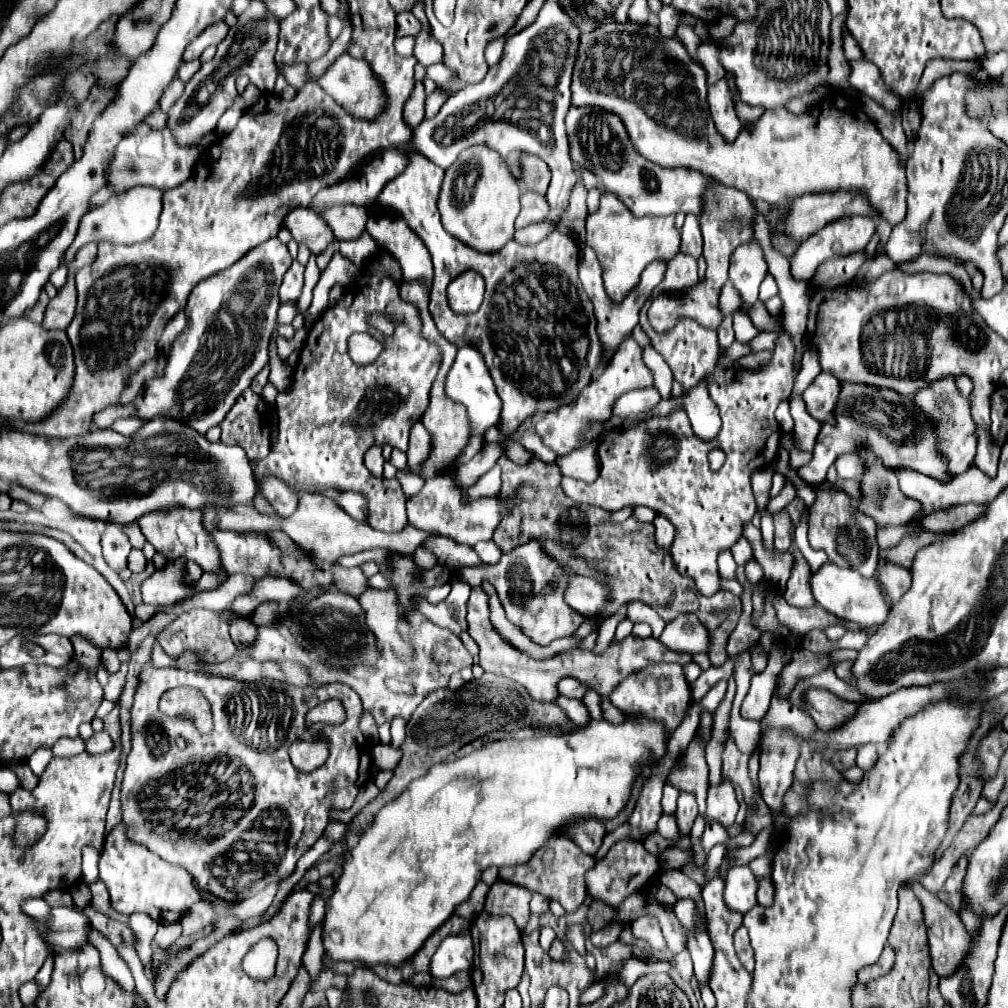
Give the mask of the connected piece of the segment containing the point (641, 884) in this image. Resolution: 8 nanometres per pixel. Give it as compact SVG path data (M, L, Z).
M620 841L608 851L608 855L602 861L598 861L594 865L594 869L590 869L586 873L586 889L592 897L602 899L610 907L618 909L626 897L644 891L660 869L662 869L660 867L660 857L650 855L642 843L638 843L638 841Z

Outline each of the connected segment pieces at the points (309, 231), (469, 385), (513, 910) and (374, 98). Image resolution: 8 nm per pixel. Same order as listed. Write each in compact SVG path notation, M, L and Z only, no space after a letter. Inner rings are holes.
M304 207L292 209L290 215L284 219L284 227L292 231L298 243L304 241L314 253L322 253L330 243L336 243L336 237L326 221L322 221L322 217Z
M474 347L458 349L456 361L454 361L454 365L448 373L448 379L446 379L446 395L456 403L466 405L468 419L472 423L472 439L470 439L466 451L452 466L450 472L454 473L460 464L467 463L480 451L480 445L484 441L484 431L492 425L498 425L498 417L500 417L500 397L496 393L496 387L494 387L494 381L490 377L490 371L484 363L484 357L482 357L482 353L478 353L478 349L474 349Z
M496 881L488 891L484 911L490 915L508 915L516 921L518 929L524 929L530 915L530 897L532 893L524 887Z
M344 53L328 71L324 77L318 79L318 85L324 87L324 91L342 107L346 109L352 117L358 119L368 119L374 121L376 117L380 117L388 105L388 97L386 97L386 89L380 89L382 83L378 81L378 77L374 77L374 71L370 71L370 65L366 65L366 61L350 57L348 53Z

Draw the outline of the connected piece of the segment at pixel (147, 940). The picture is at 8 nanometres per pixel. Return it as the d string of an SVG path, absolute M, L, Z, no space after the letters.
M132 913L128 927L134 931L134 935L138 939L136 951L138 951L142 965L144 965L144 975L154 985L156 979L154 979L154 969L152 969L152 955L154 955L152 941L154 941L154 935L156 935L156 929L158 929L158 921L154 921L146 913Z

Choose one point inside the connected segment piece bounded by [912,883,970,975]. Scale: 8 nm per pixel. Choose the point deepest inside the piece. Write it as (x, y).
(948, 939)

